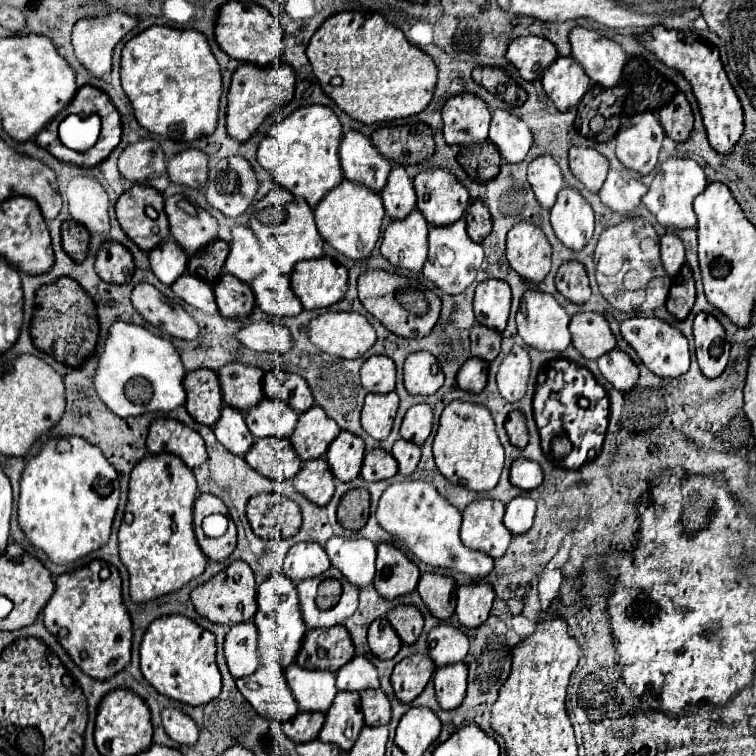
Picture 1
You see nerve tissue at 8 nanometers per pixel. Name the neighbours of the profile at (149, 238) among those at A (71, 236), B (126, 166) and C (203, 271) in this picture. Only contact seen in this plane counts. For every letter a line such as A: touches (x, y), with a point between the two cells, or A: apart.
A: apart
B: touches (148, 186)
C: apart

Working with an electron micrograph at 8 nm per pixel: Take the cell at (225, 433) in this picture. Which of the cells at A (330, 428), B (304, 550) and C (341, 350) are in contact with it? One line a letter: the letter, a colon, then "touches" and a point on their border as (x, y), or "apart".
A: apart
B: apart
C: apart

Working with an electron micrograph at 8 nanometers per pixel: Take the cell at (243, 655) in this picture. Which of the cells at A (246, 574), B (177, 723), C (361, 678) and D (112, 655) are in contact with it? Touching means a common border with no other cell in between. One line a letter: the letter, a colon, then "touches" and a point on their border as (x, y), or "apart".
A: touches (238, 622)
B: apart
C: apart
D: apart

